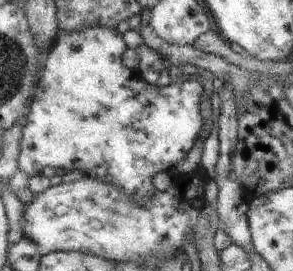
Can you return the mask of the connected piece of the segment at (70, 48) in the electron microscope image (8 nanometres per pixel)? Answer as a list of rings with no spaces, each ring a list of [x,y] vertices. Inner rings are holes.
[[[97,24],[75,32],[58,30],[39,78],[31,114],[23,128],[19,169],[25,171],[29,179],[43,170],[43,166],[85,172],[87,178],[108,180],[141,204],[147,196],[157,192],[153,176],[161,172],[173,174],[175,165],[191,152],[205,124],[201,114],[203,86],[198,81],[180,79],[166,87],[149,84],[125,64],[128,50],[123,33],[117,28]]]

